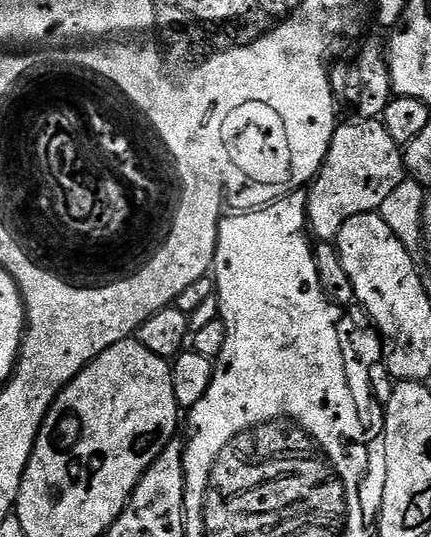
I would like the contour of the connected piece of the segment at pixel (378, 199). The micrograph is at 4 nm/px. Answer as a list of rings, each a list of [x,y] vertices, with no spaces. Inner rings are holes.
[[[350,120],[347,126],[339,125],[332,136],[328,156],[319,168],[314,181],[309,183],[306,196],[306,216],[313,237],[318,240],[337,239],[338,229],[352,216],[381,211],[384,200],[392,188],[404,180],[404,150],[388,136],[388,128],[380,120]]]

